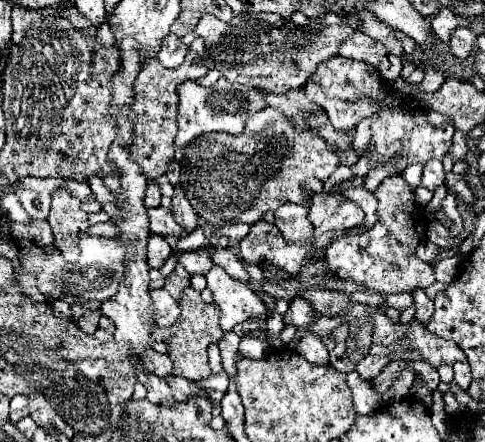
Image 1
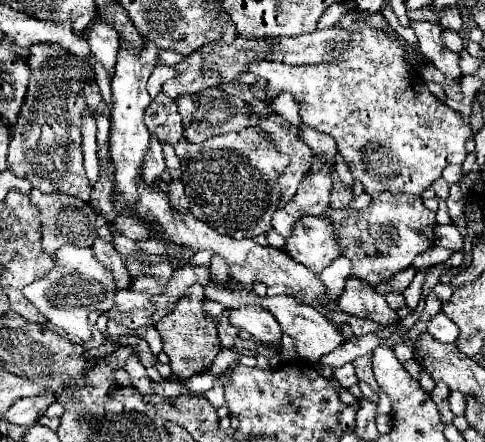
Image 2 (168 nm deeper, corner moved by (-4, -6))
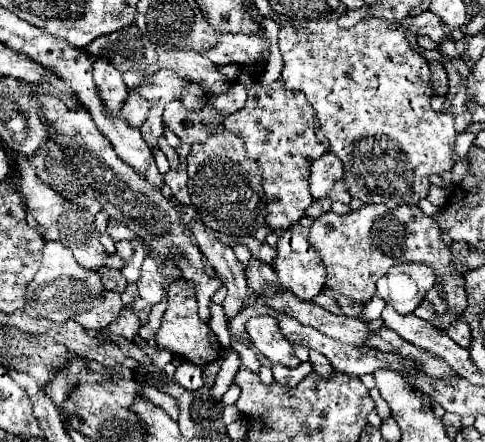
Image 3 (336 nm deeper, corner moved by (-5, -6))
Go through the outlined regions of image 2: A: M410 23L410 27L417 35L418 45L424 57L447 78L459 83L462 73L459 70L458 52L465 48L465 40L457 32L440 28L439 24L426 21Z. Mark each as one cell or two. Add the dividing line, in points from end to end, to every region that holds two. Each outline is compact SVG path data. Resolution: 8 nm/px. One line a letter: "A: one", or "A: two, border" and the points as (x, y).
A: two, border (442, 29), (440, 31), (440, 38), (443, 44), (448, 49), (457, 53)

